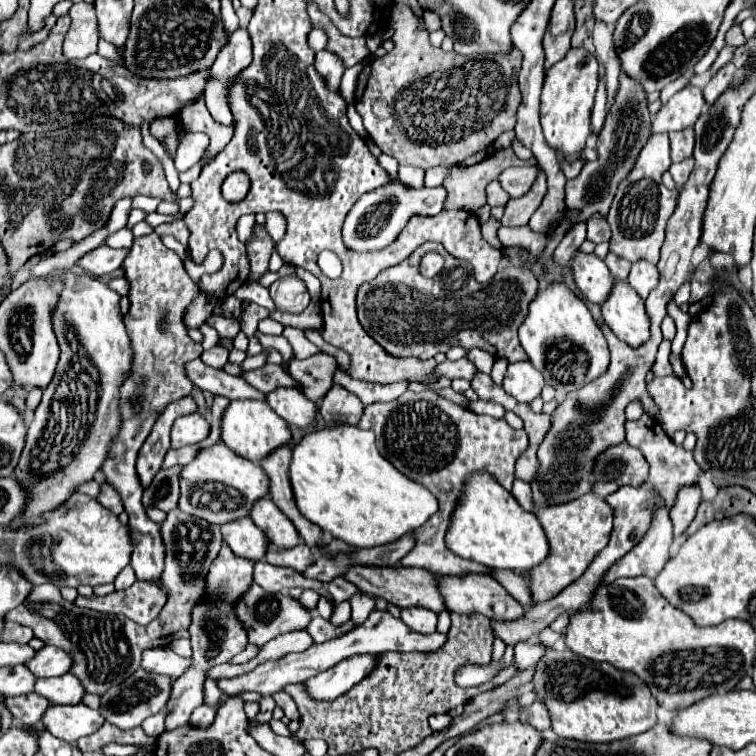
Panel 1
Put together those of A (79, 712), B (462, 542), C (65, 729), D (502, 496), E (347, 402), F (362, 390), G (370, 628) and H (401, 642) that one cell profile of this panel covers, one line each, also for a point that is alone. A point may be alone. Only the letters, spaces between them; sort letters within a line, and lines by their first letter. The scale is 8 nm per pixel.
A C
B D
E
F
G H

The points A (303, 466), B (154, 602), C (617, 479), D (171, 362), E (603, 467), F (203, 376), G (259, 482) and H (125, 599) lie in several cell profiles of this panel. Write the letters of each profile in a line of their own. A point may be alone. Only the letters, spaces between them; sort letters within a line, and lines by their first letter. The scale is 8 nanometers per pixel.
A
B H
C E
D
F
G

